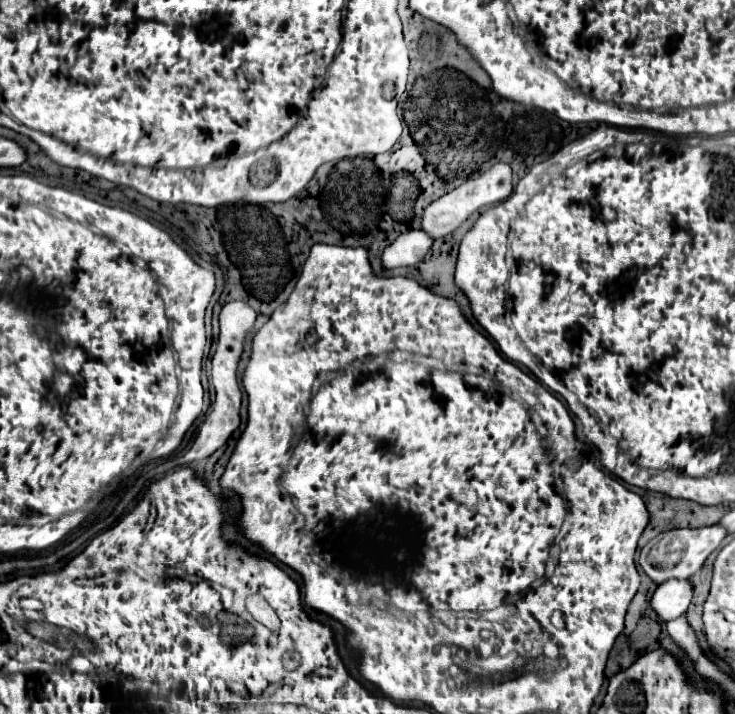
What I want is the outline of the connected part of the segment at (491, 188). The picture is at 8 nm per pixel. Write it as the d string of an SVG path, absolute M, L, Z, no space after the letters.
M496 163L490 171L480 175L478 179L468 179L454 191L442 195L440 199L432 201L424 209L422 217L422 231L426 231L432 239L440 239L444 235L450 235L454 229L458 229L474 211L478 211L484 205L494 205L504 201L512 193L512 169L506 163Z

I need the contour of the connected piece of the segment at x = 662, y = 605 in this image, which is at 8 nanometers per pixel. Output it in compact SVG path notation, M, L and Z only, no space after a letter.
M672 579L672 583L662 583L654 591L650 607L658 615L660 623L668 623L684 615L684 611L690 605L690 599L692 599L692 583Z

